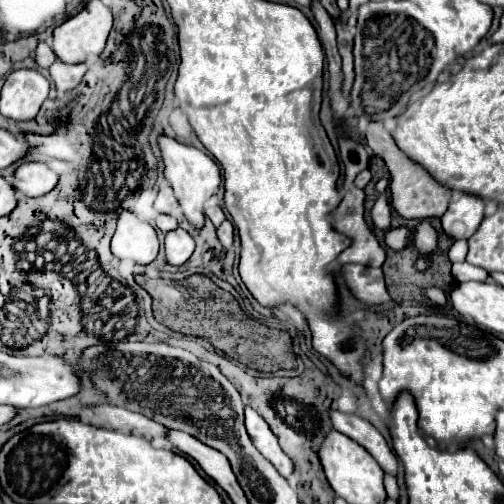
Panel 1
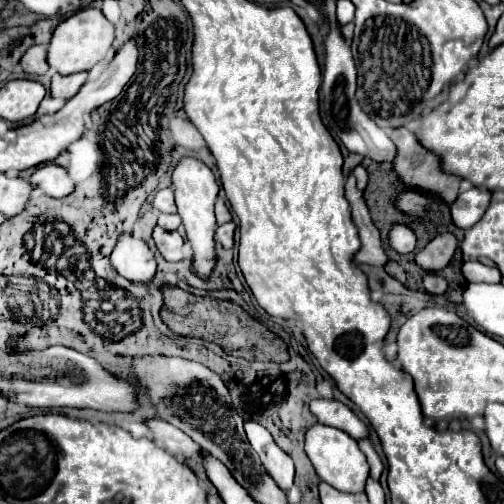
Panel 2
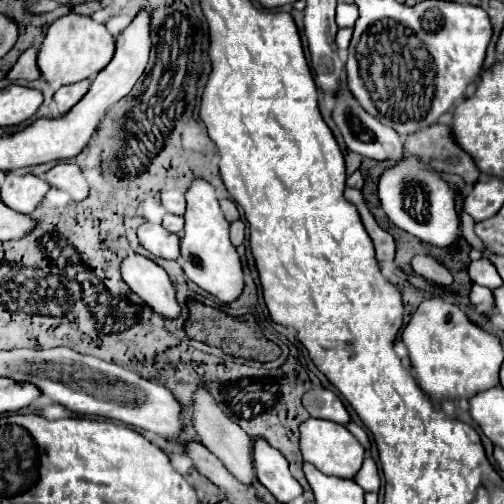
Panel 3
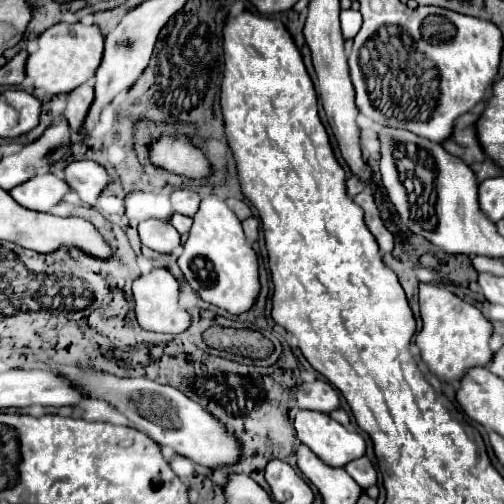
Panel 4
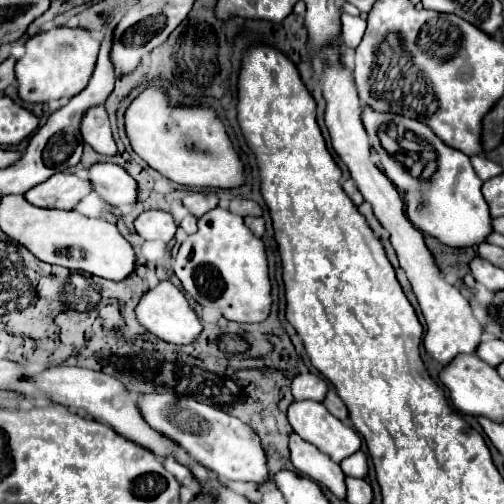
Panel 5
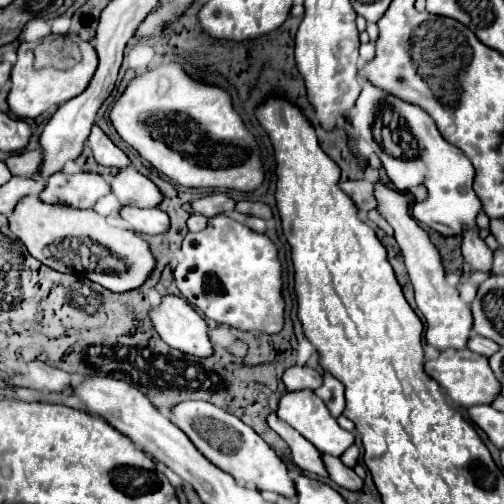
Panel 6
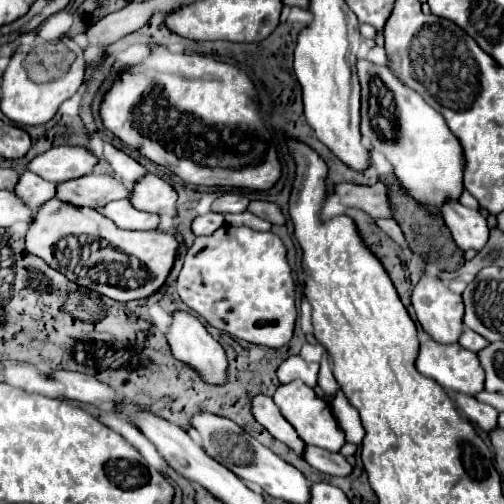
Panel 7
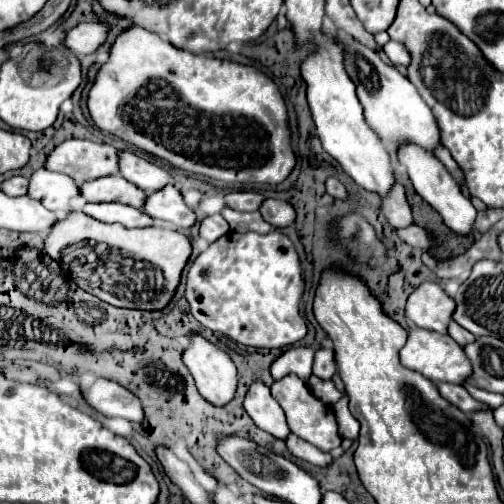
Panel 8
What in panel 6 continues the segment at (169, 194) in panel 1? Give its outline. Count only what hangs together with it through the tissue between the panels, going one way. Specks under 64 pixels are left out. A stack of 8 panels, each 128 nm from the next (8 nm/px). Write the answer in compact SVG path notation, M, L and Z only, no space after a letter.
M216 192L216 194L210 194L210 196L204 196L200 200L194 200L192 202L192 210L196 214L204 214L204 216L216 216L220 212L230 212L234 210L234 200L228 198L226 194L222 192Z

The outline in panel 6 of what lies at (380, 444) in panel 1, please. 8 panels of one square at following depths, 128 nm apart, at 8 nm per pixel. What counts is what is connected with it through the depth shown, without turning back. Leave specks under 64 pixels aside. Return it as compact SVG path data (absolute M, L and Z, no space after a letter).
M292 366L284 372L282 376L284 384L286 384L286 390L288 392L294 392L294 390L304 390L304 388L310 388L310 390L316 390L322 386L322 374L314 368L308 368L308 366Z

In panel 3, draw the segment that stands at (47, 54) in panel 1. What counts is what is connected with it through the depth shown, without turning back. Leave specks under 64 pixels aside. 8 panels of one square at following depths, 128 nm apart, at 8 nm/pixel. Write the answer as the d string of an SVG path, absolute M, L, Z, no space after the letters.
M28 48L26 52L22 52L18 62L8 72L8 80L18 80L18 78L38 80L40 70L38 70L38 64L36 64L36 56L38 56L38 48Z

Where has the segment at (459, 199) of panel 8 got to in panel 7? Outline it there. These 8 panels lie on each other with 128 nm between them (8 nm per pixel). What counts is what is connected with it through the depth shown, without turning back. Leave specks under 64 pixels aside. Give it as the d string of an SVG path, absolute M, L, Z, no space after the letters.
M448 202L442 208L442 218L460 250L480 252L486 246L490 230L486 226L486 218L480 212L470 210L460 202Z

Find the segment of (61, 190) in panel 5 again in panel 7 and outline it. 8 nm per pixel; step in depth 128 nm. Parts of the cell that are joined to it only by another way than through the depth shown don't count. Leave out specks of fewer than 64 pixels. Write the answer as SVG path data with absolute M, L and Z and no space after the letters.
M88 174L76 180L66 180L56 186L56 198L76 206L102 208L112 200L128 198L128 188L118 184L108 174Z

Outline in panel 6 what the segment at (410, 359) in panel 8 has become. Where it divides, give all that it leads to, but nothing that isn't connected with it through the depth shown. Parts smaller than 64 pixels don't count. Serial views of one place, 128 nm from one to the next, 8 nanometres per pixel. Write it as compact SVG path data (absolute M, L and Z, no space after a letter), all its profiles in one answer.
M444 350L436 360L428 360L424 364L426 372L442 386L446 396L458 404L460 408L472 408L476 404L492 404L496 396L500 396L500 382L490 370L488 358L472 352L472 350Z

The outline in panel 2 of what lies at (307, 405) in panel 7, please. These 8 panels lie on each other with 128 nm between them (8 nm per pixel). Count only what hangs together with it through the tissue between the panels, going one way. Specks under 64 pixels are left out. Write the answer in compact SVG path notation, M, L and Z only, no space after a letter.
M314 424L306 432L306 454L312 460L320 480L328 482L332 488L340 492L366 492L366 480L370 478L370 466L366 462L364 452L358 448L358 442L344 434L338 428Z

